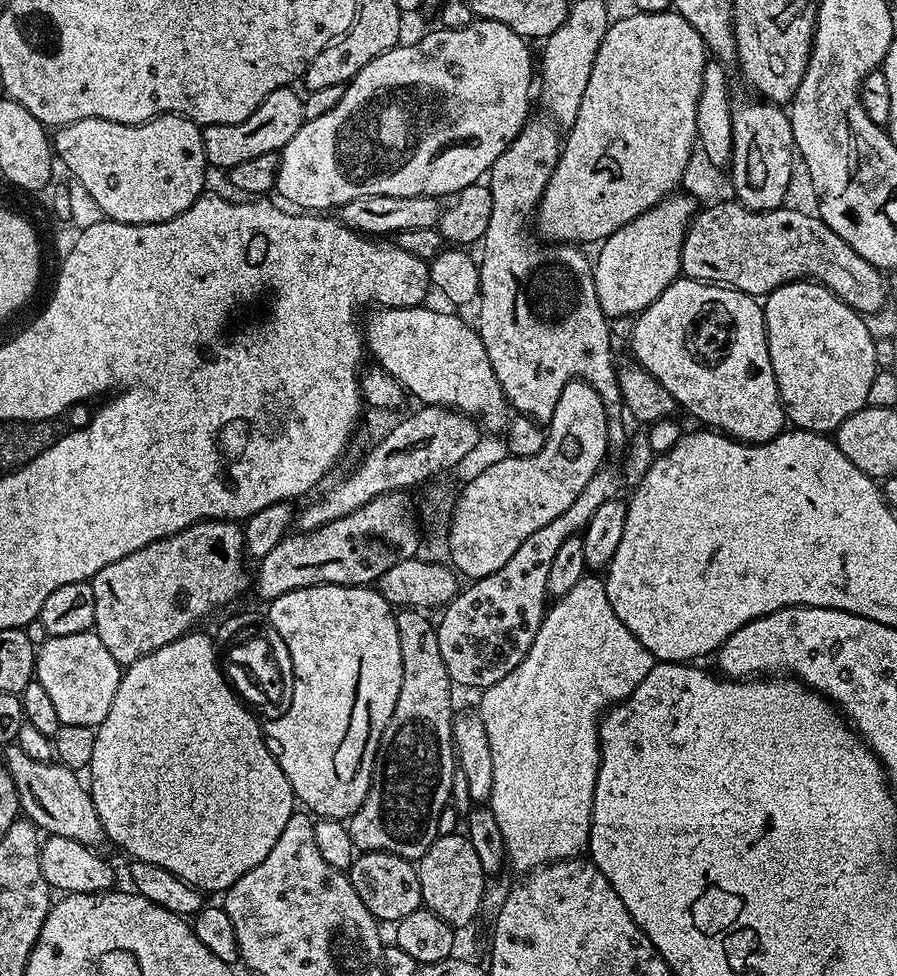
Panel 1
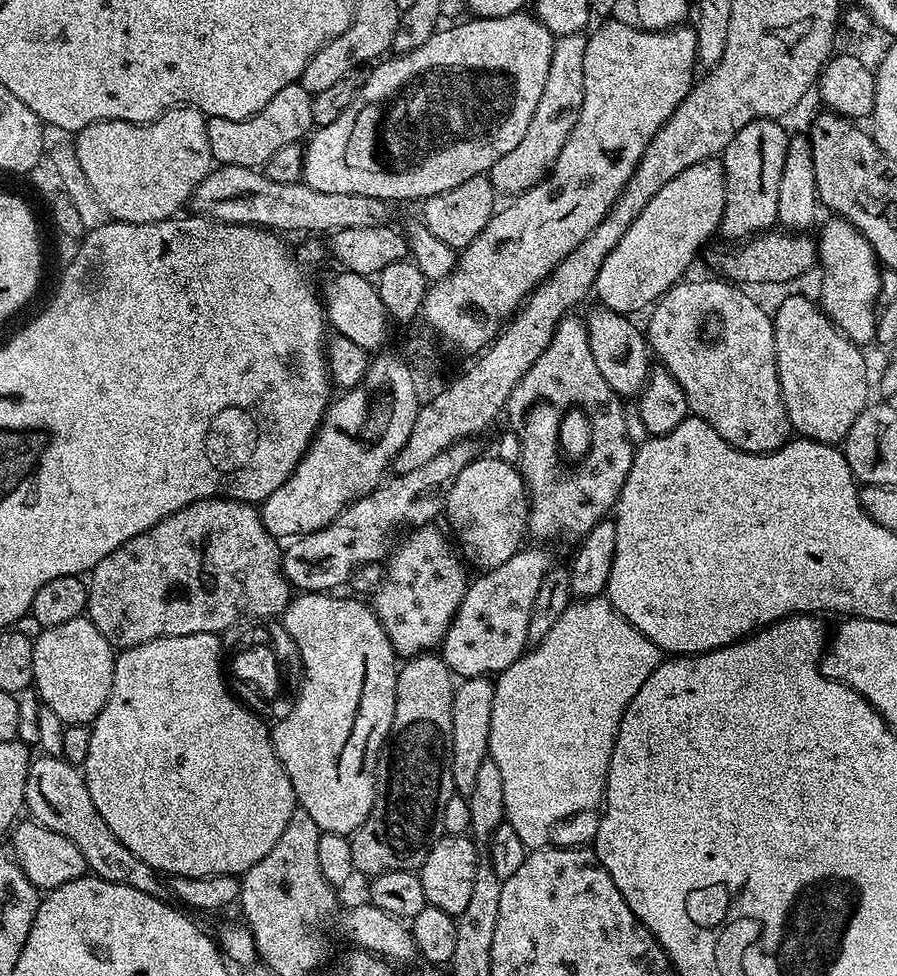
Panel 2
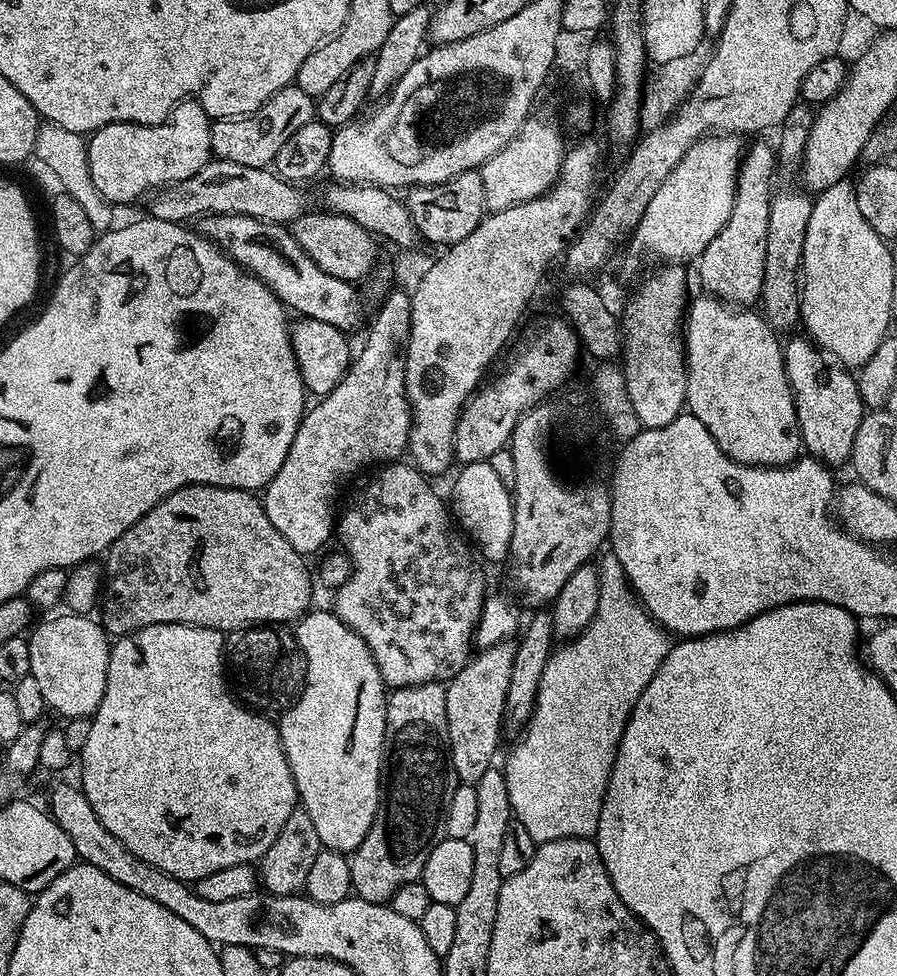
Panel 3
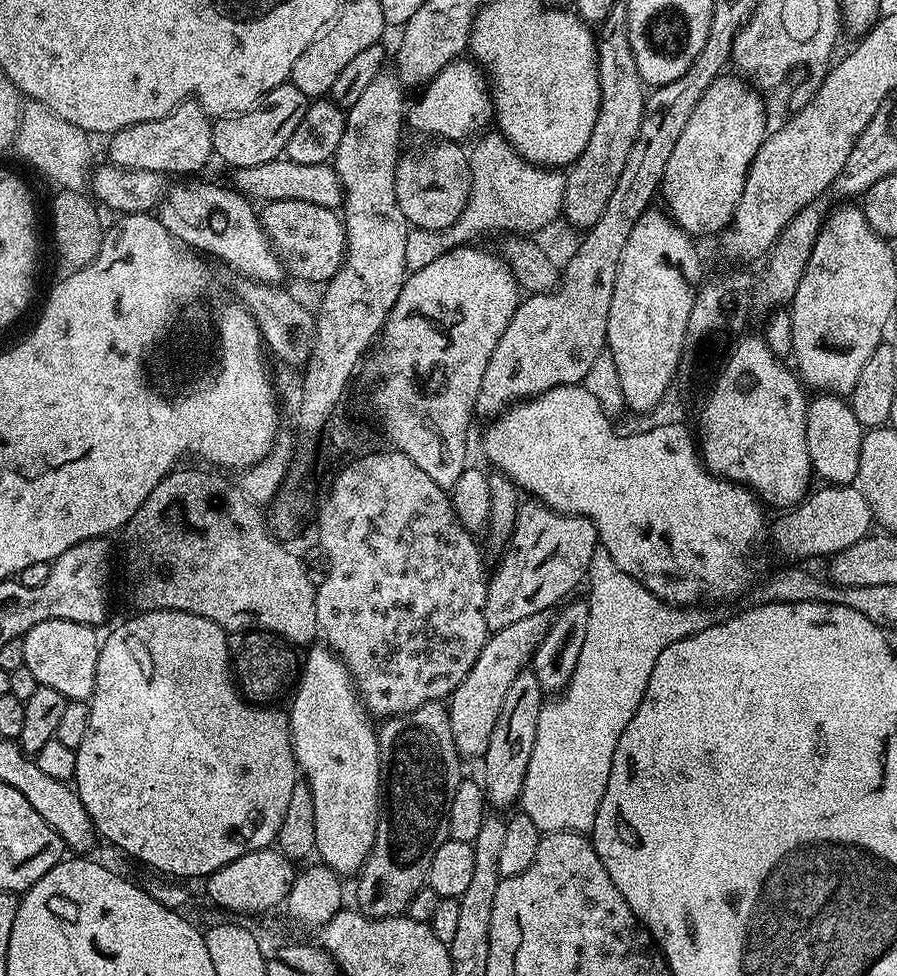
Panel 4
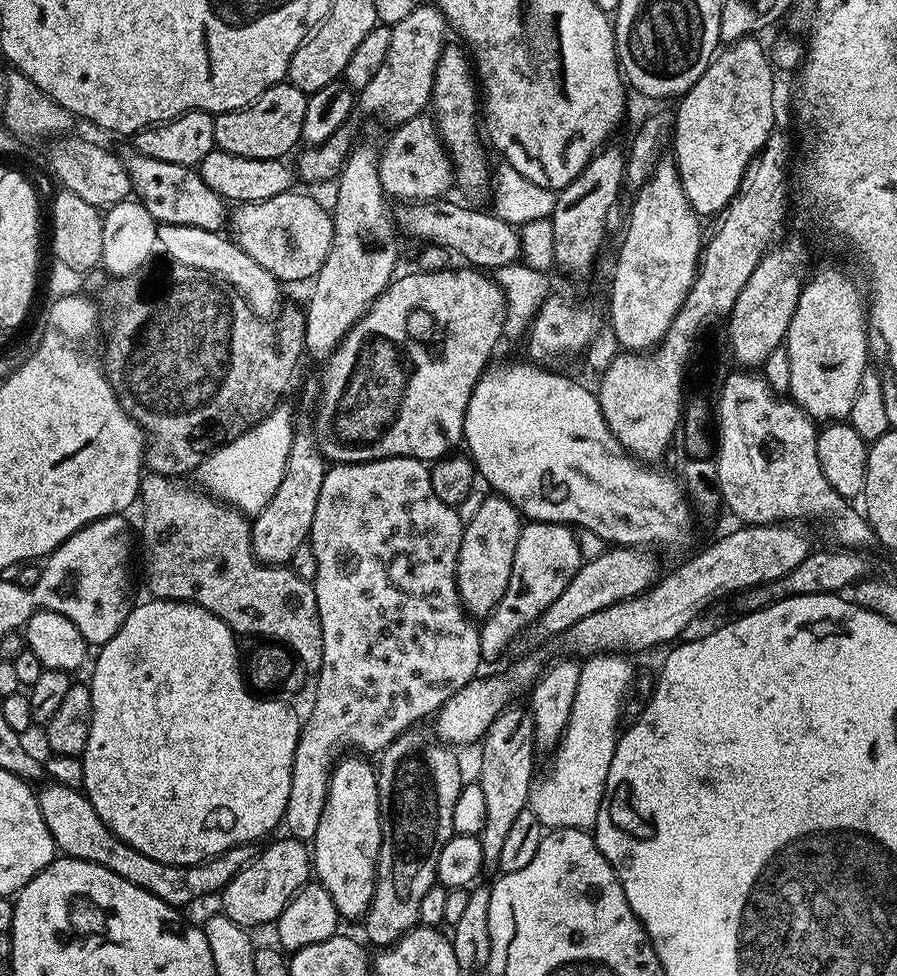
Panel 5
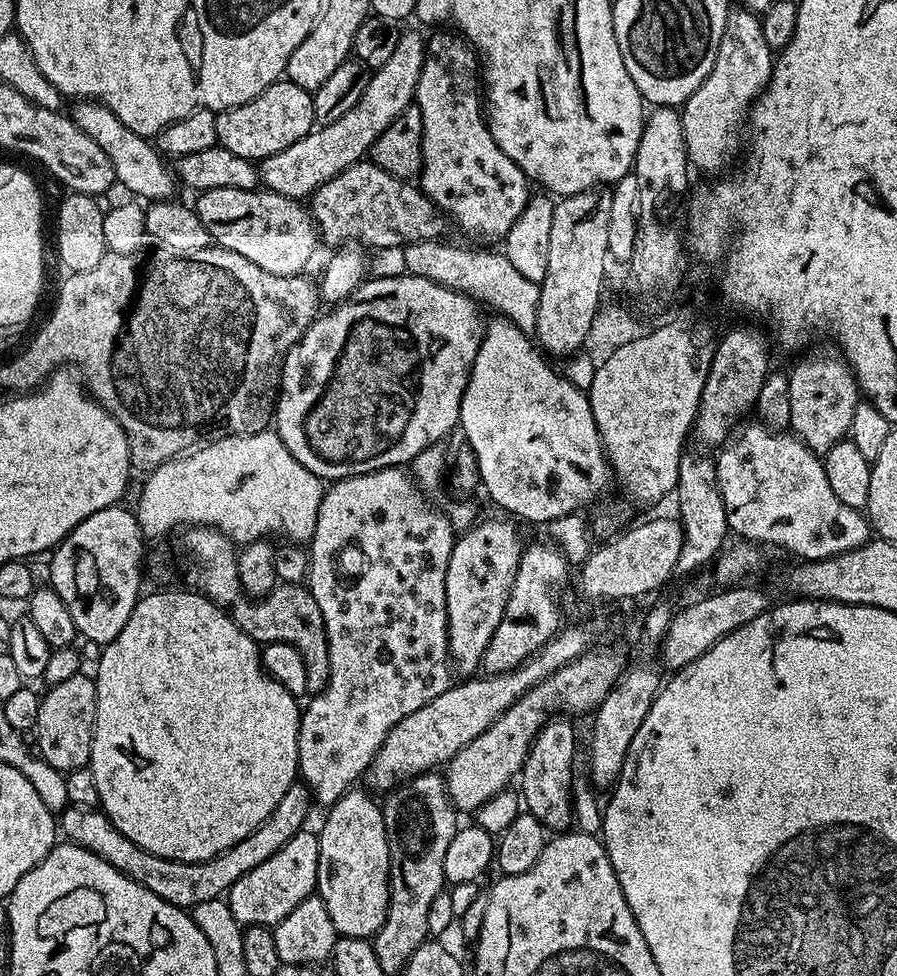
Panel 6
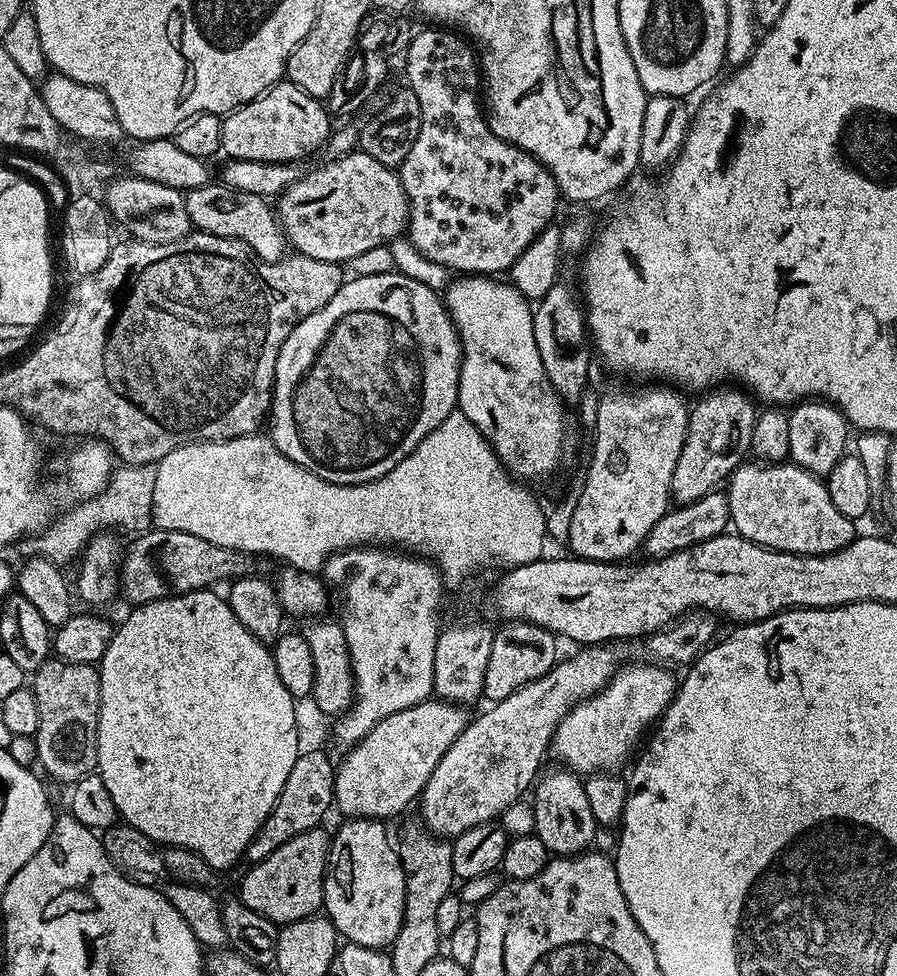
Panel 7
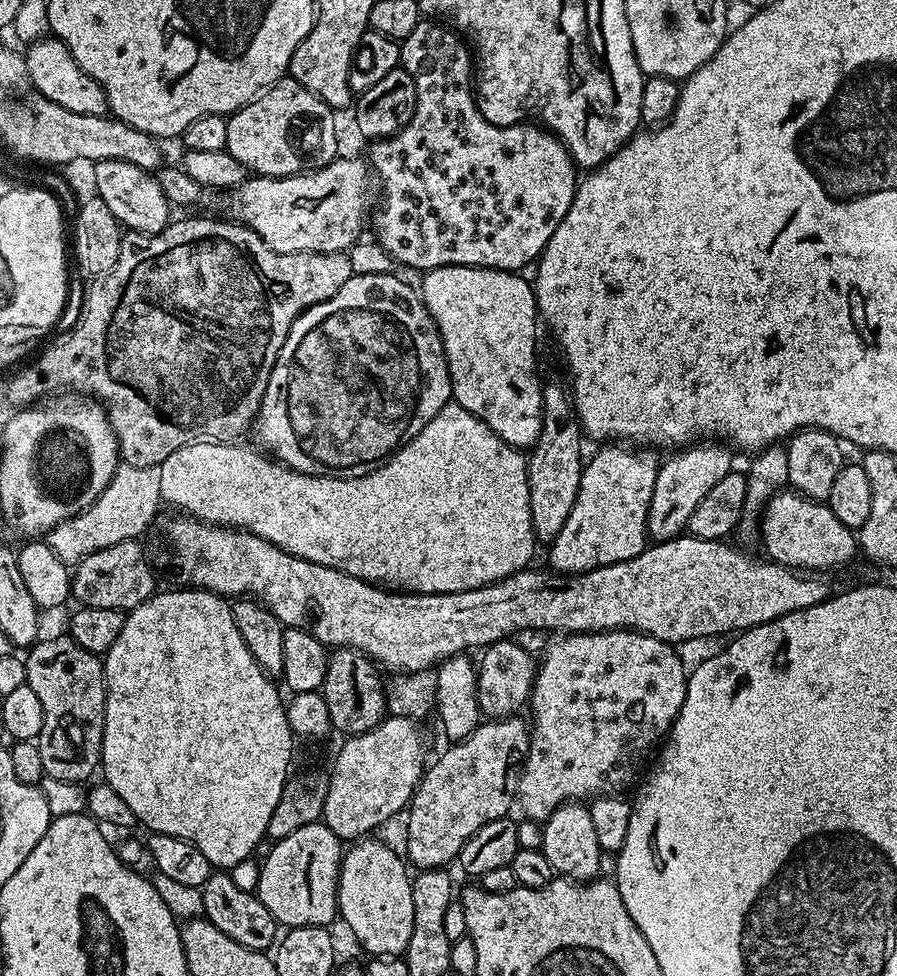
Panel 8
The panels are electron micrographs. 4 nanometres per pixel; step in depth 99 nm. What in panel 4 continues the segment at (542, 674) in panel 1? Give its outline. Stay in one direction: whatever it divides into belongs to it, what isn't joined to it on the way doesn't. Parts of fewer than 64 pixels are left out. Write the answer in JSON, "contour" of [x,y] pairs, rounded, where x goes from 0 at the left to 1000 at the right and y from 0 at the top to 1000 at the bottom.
{"contour":[[[666,560],[656,577],[653,594],[654,597],[660,597],[660,603],[656,607],[656,615],[653,614],[654,643],[642,685],[628,708],[616,712],[603,723],[599,754],[595,756],[590,784],[586,785],[585,801],[577,819],[579,827],[604,855],[659,853],[667,826],[680,797],[689,756],[693,756],[693,748],[698,748],[702,736],[716,719],[718,708],[725,699],[725,691],[729,686],[729,678],[734,678],[734,670],[738,670],[738,666],[742,666],[747,658],[773,652],[794,639],[802,639],[805,634],[804,628],[789,628],[785,621],[750,621],[736,615],[728,607],[720,605],[720,600],[698,588],[698,584],[689,584],[685,572],[680,572],[680,568],[671,560]]]}

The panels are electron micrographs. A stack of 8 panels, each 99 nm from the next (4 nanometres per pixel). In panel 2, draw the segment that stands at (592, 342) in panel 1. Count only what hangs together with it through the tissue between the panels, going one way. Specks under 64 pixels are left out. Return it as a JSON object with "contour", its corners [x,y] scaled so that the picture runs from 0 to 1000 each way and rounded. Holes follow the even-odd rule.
{"contour":[[[634,322],[620,335],[614,357],[609,358],[604,367],[582,383],[582,387],[569,400],[569,408],[564,415],[565,438],[573,445],[577,445],[577,453],[582,453],[582,465],[577,472],[581,490],[588,500],[591,519],[589,522],[588,548],[594,549],[594,554],[611,555],[623,549],[634,549],[639,555],[645,554],[669,533],[674,532],[686,522],[687,512],[691,509],[693,498],[698,494],[698,486],[702,486],[707,456],[698,445],[697,411],[680,400],[676,387],[662,372],[662,363],[658,363],[656,349],[656,334],[642,322]],[[645,419],[656,427],[657,439],[660,442],[660,455],[641,476],[639,484],[629,484],[627,464],[623,455],[623,436],[630,423]]]}

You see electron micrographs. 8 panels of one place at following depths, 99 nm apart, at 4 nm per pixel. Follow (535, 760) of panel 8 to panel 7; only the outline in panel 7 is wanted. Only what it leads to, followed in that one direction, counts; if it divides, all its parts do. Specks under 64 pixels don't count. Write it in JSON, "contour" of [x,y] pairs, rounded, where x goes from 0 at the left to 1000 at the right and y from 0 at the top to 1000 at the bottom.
{"contour":[[[700,678],[692,682],[674,705],[641,721],[627,736],[613,763],[618,775],[620,770],[624,778],[621,780],[643,793],[686,792],[696,782],[699,784],[700,774],[710,769],[713,753],[735,739],[754,714],[756,697],[745,689],[748,688],[744,683],[726,678]]]}

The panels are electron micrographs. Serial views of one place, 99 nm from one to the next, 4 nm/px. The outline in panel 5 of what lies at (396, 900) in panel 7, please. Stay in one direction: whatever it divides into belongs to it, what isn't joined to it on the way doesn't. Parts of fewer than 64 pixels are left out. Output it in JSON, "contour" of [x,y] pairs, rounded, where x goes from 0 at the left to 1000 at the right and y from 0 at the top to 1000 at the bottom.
{"contour":[[[397,773],[385,774],[371,787],[370,796],[366,802],[363,826],[359,830],[359,838],[355,838],[355,850],[346,863],[351,901],[368,916],[368,920],[372,920],[372,928],[385,944],[400,944],[410,935],[410,929],[417,920],[419,888],[426,863],[424,810],[419,800],[421,791],[416,784],[414,787],[408,780],[400,777],[406,778]]]}

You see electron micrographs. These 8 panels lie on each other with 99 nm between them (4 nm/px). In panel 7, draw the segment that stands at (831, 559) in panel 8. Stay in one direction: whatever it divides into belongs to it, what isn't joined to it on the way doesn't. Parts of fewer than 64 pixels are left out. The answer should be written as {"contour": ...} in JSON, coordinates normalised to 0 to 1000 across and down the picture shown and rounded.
{"contour":[[[831,473],[812,488],[809,503],[815,540],[851,561],[862,561],[864,566],[884,566],[891,570],[919,570],[922,566],[939,564],[957,548],[952,534],[943,531],[943,527],[939,527],[939,523],[933,523],[930,514],[925,514],[922,495],[882,473]]]}

